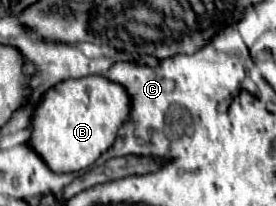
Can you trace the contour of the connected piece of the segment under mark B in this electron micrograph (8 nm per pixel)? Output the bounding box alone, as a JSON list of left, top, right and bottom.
[26,76,130,172]

